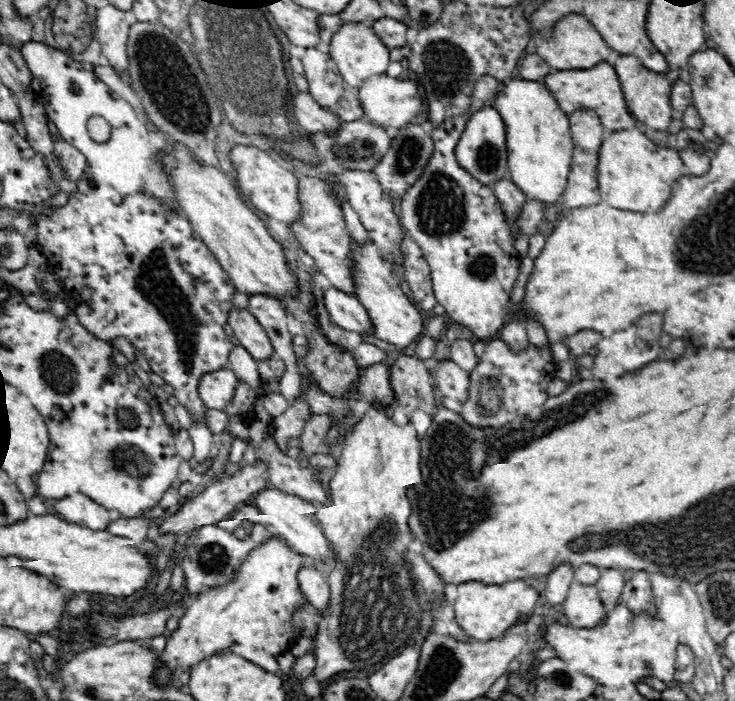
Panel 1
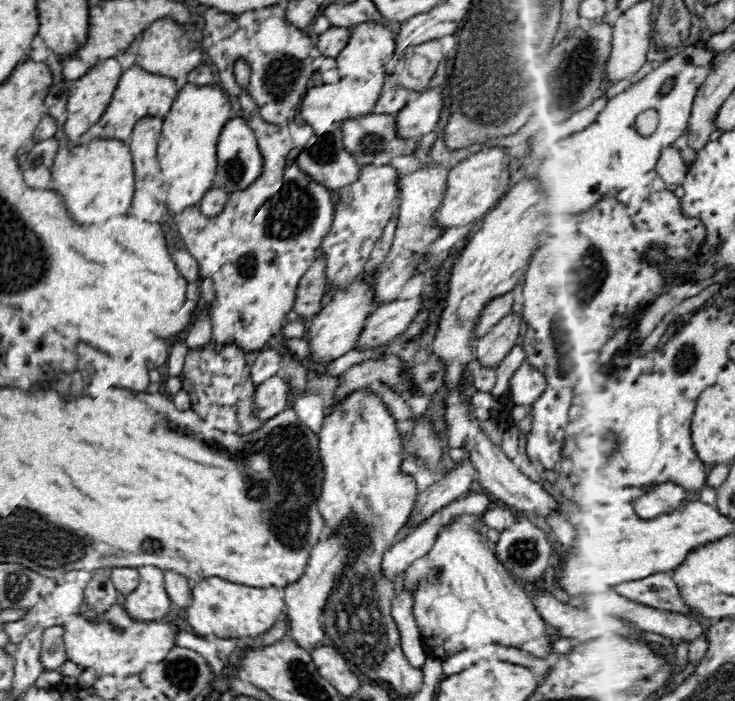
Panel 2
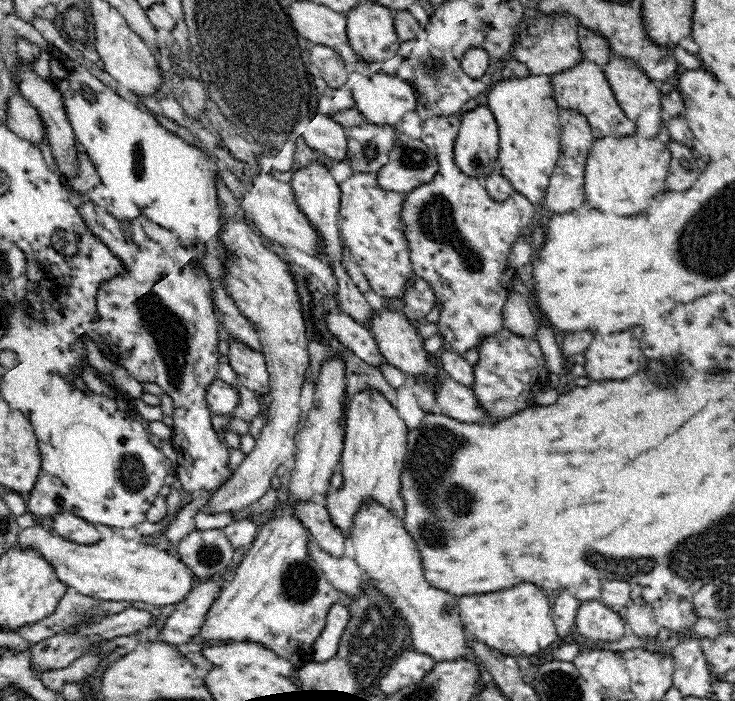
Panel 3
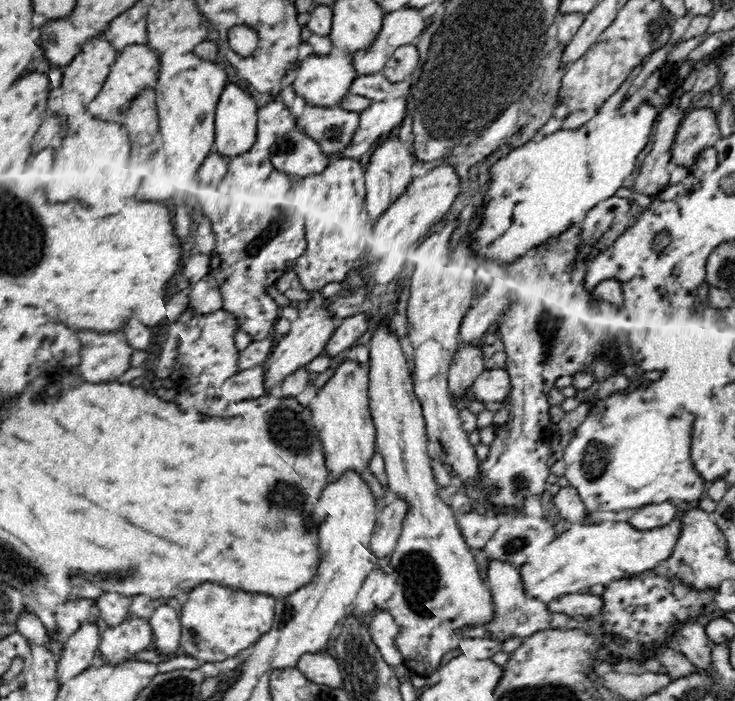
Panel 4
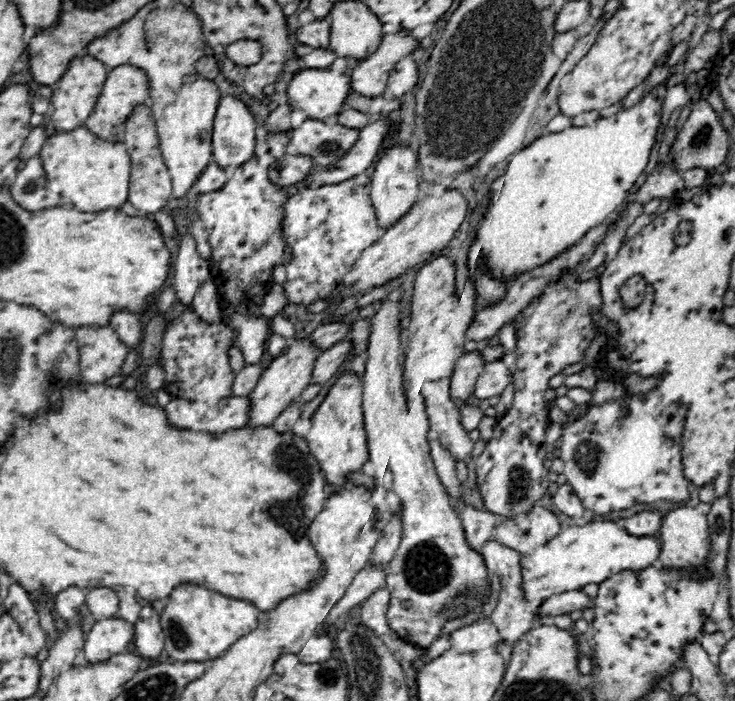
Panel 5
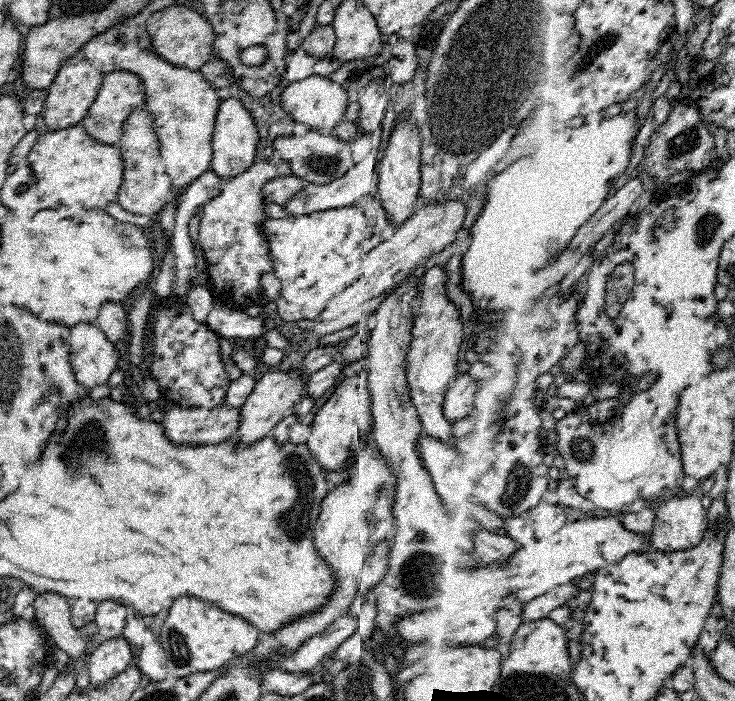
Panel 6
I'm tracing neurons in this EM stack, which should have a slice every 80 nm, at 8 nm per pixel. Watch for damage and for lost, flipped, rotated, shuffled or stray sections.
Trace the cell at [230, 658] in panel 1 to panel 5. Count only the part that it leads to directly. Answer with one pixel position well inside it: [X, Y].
[455, 690]

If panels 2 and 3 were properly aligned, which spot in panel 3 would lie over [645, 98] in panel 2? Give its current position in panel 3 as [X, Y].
[101, 98]

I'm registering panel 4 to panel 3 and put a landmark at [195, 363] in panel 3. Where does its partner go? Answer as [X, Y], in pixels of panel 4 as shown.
[527, 351]

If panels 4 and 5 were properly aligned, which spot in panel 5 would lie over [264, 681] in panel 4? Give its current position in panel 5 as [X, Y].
[247, 684]

